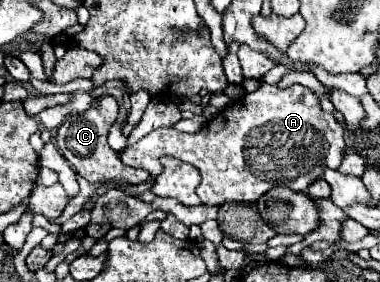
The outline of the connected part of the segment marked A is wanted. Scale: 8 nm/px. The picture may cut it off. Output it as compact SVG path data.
M295 83L291 87L281 89L279 85L261 85L253 93L245 93L241 99L227 105L215 119L211 119L197 133L179 133L173 127L155 129L135 145L129 145L121 153L121 161L135 169L145 169L151 177L157 175L159 157L171 155L185 163L191 163L201 173L201 187L197 187L197 195L203 205L221 205L221 203L255 203L263 193L271 187L285 185L295 191L305 191L311 181L323 177L323 171L339 169L345 157L345 129L335 121L331 113L323 113L317 95Z

